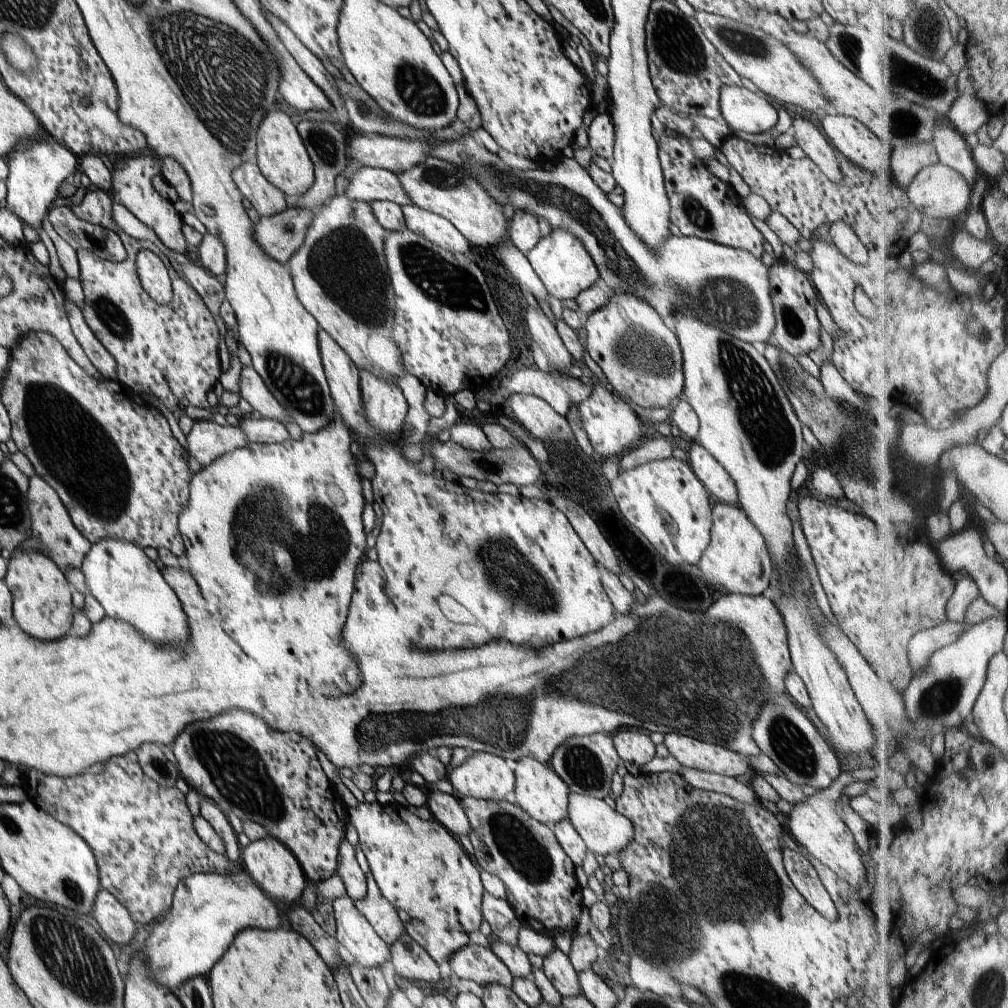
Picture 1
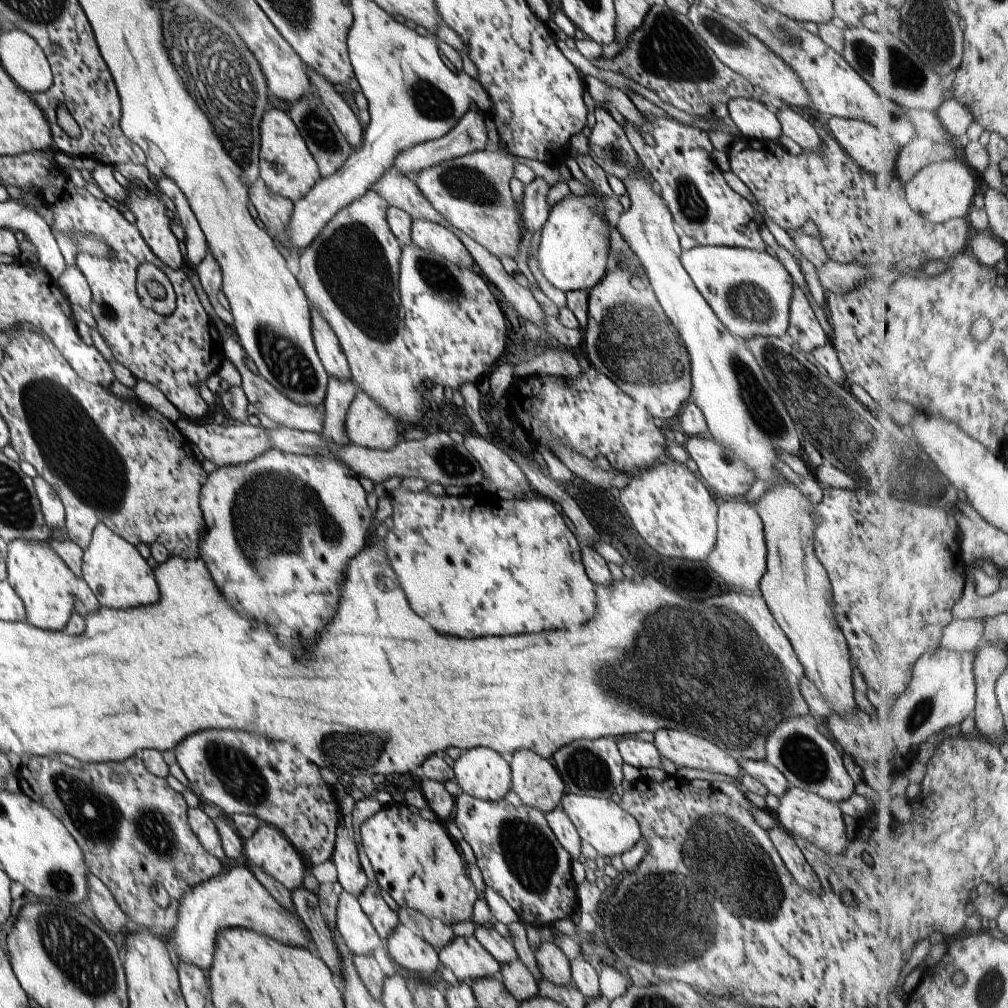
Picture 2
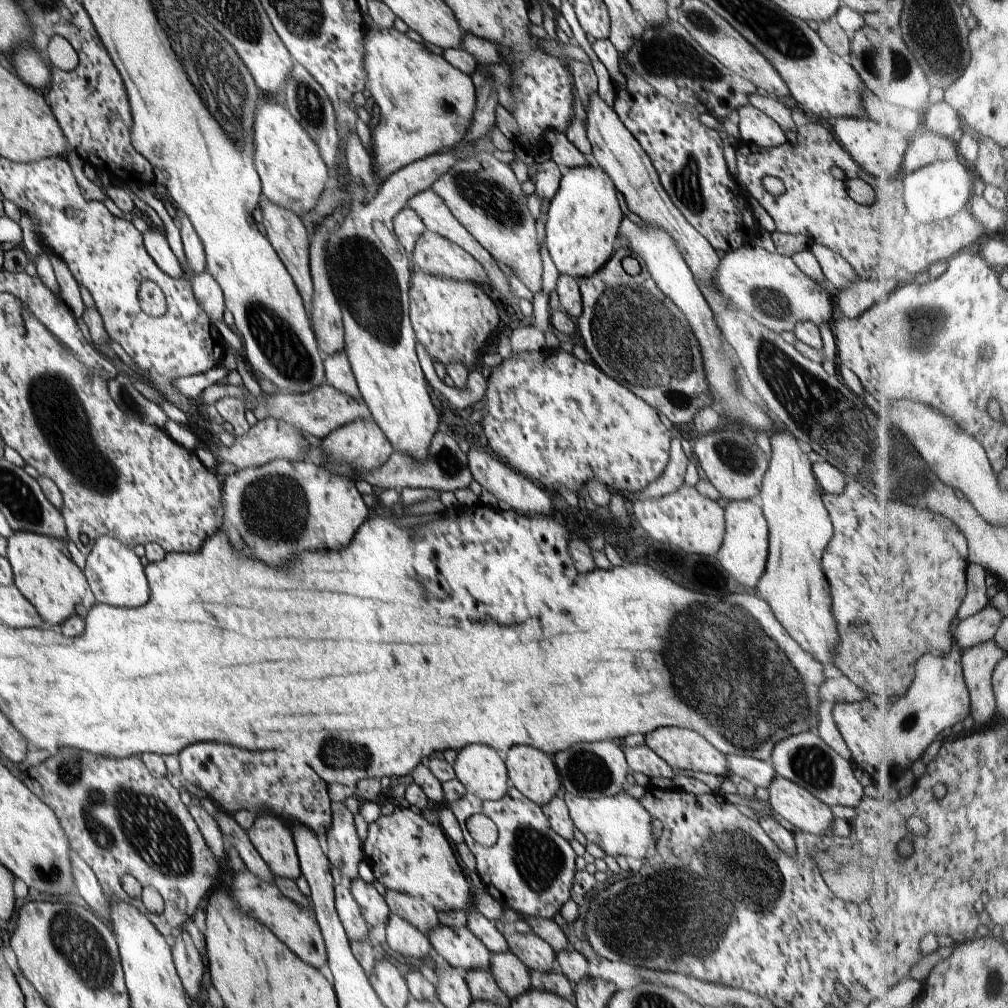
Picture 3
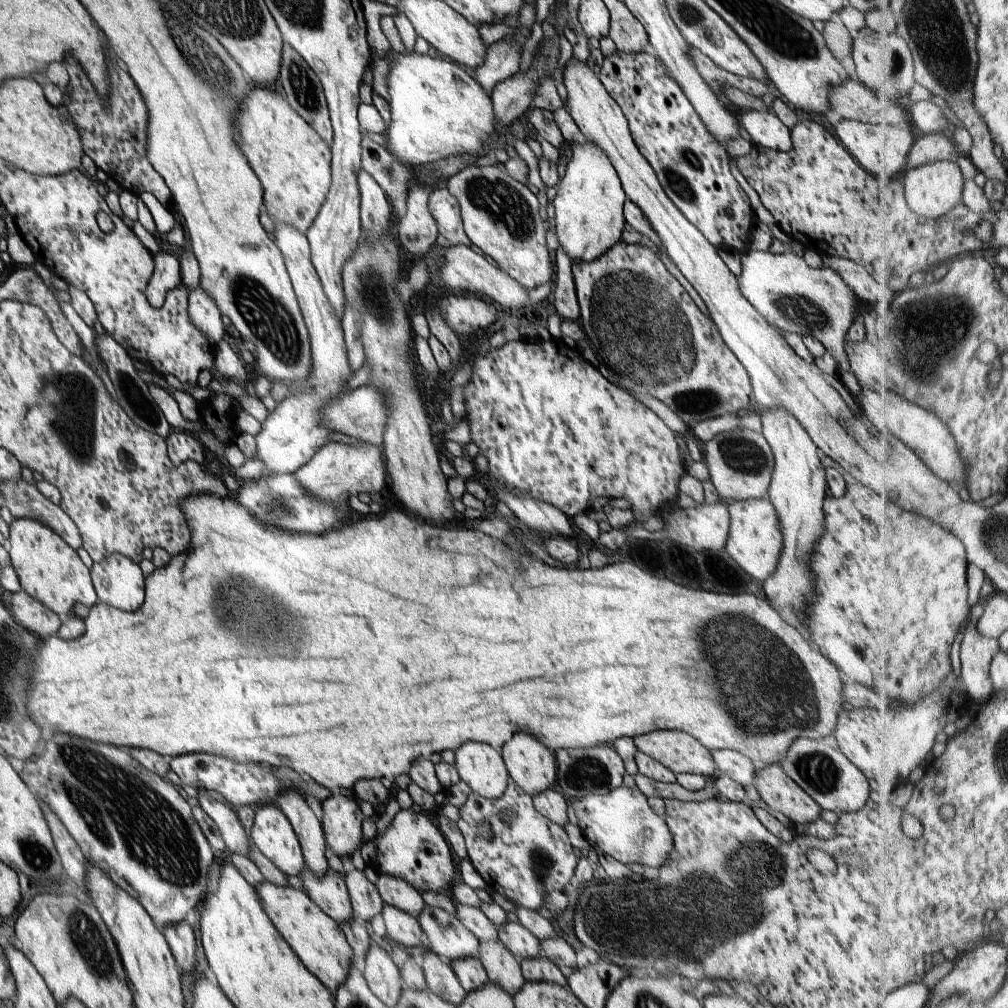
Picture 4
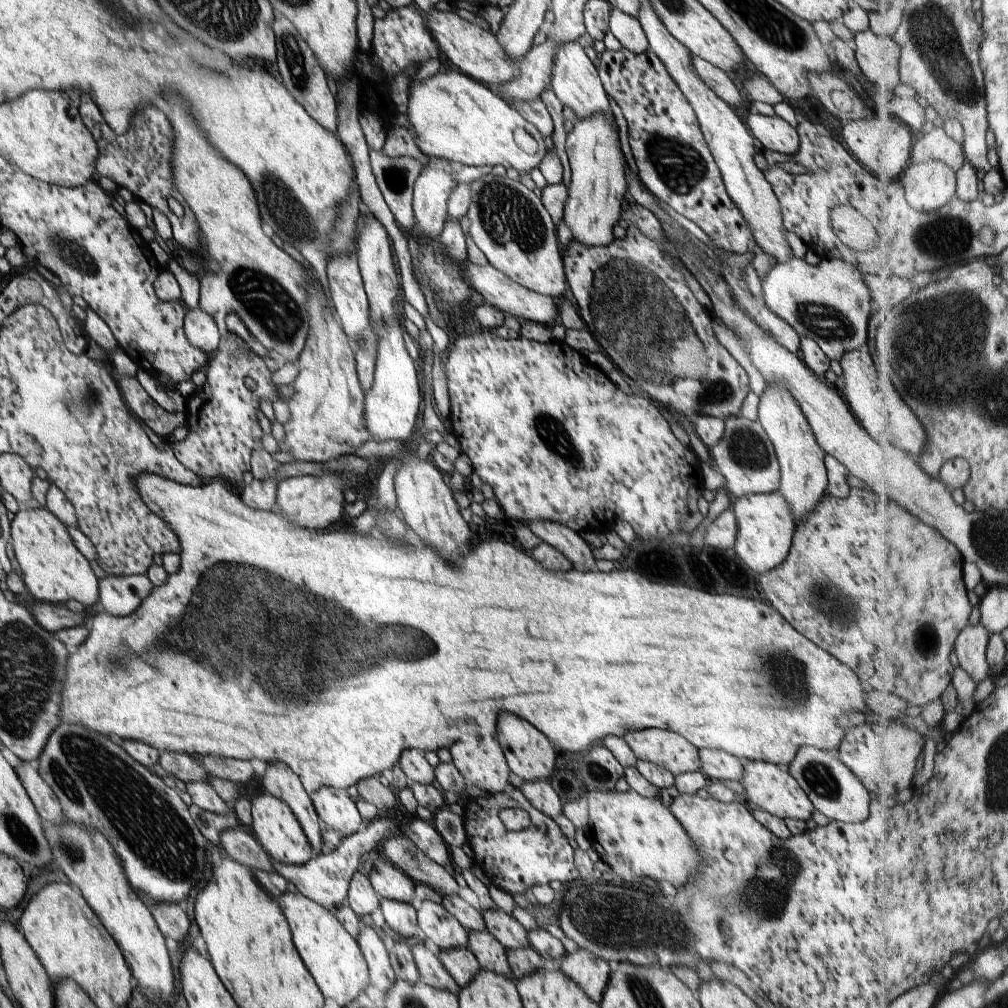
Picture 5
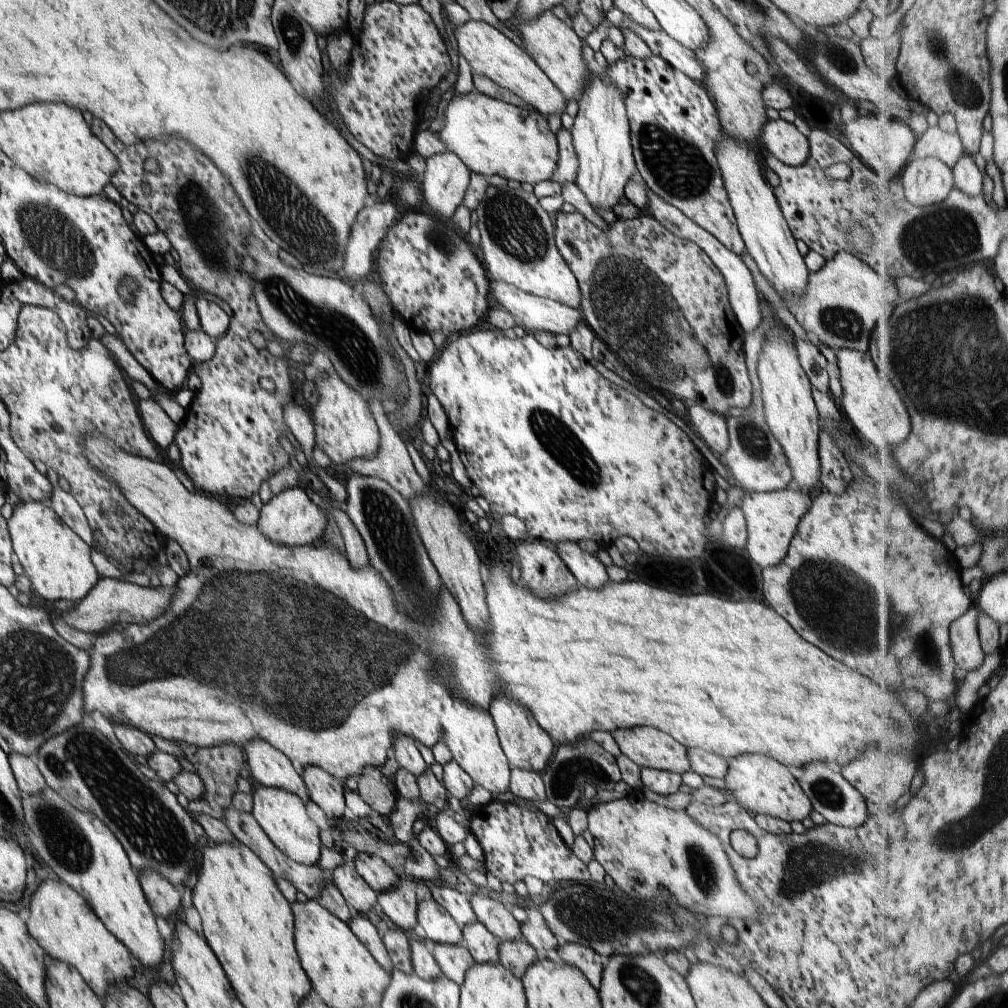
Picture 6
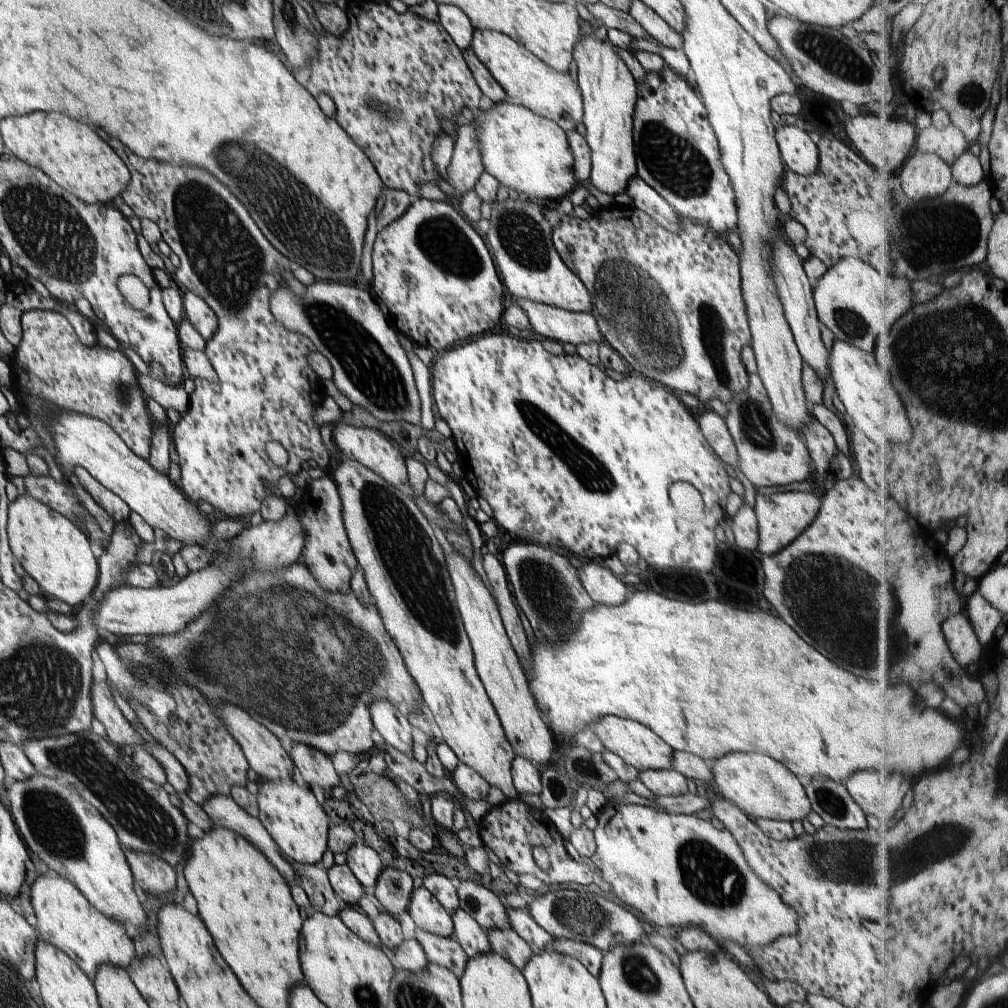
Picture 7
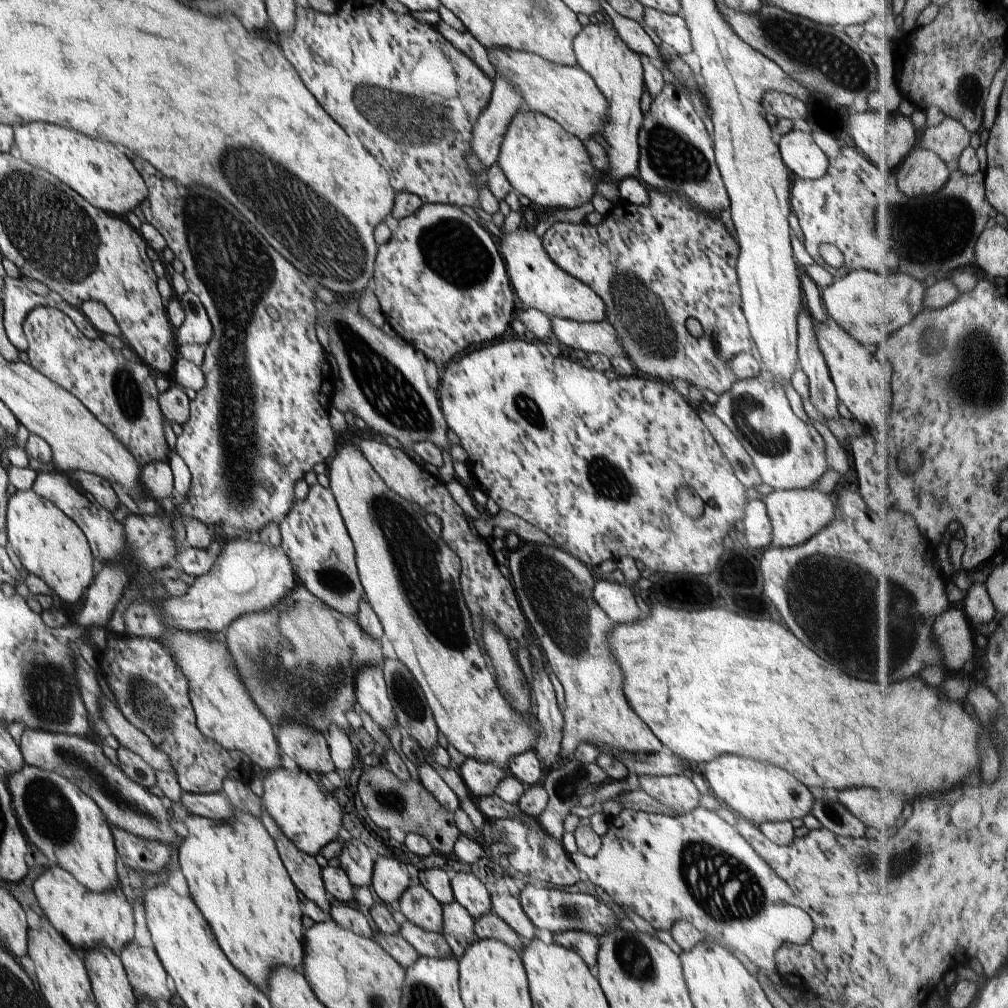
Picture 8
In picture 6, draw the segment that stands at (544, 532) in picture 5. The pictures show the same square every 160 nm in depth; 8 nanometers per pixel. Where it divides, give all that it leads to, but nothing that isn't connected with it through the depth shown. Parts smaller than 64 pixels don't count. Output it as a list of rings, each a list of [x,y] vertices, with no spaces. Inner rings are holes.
[[[574,541],[556,543],[560,558],[566,563],[570,572],[576,577],[580,586],[587,589],[604,588],[612,582],[607,573],[607,567],[599,561],[596,554],[582,551]]]

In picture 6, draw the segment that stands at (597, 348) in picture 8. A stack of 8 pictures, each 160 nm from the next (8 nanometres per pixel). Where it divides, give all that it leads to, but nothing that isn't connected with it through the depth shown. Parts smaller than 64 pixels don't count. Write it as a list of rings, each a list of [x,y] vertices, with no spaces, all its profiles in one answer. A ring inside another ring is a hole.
[[[490,279],[490,294],[494,295],[498,304],[504,306],[510,314],[517,320],[517,324],[523,327],[526,332],[535,333],[544,330],[550,334],[567,334],[569,335],[578,325],[584,322],[582,309],[575,309],[571,306],[556,302],[555,300],[539,297],[523,290],[517,289],[514,285],[502,281]]]

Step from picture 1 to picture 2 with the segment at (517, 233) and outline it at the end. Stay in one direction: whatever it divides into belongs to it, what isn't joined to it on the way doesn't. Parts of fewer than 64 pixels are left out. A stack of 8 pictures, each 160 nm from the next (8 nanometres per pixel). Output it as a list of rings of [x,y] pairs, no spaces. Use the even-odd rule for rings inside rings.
[[[536,176],[531,184],[524,186],[524,200],[520,214],[523,232],[532,234],[541,230],[551,212],[546,201],[551,186],[540,176]]]

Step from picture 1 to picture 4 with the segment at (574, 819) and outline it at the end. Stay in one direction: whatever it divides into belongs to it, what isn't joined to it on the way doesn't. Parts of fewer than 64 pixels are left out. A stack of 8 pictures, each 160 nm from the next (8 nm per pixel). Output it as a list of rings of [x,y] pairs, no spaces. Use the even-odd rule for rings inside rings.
[[[622,785],[608,794],[589,794],[568,803],[574,807],[578,826],[591,849],[608,854],[622,864],[638,863],[660,870],[673,851],[673,838],[666,821],[652,811],[646,799],[640,789],[631,790]]]

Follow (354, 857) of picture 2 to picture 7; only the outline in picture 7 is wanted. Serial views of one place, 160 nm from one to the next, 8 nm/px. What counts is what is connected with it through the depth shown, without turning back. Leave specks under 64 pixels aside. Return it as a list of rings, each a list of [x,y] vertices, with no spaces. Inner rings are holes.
[[[292,743],[290,754],[307,784],[318,784],[329,793],[341,784],[341,776],[334,768],[333,760],[324,752],[304,743]]]

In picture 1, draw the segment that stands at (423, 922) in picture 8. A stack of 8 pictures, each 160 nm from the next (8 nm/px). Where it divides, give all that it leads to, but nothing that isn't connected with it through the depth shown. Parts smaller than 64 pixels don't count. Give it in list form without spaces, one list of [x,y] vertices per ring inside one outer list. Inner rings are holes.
[[[470,942],[452,953],[448,962],[462,980],[474,980],[481,986],[496,983],[510,987],[513,983],[511,972],[490,947]]]

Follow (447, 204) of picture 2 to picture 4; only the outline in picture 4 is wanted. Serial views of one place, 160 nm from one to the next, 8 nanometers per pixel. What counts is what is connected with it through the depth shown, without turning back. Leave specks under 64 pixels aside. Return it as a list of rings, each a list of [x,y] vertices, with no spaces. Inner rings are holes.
[[[468,165],[450,176],[447,182],[446,188],[461,204],[463,227],[472,244],[496,260],[506,274],[527,289],[553,281],[555,270],[547,246],[545,220],[540,217],[536,195],[526,184],[494,165]]]

